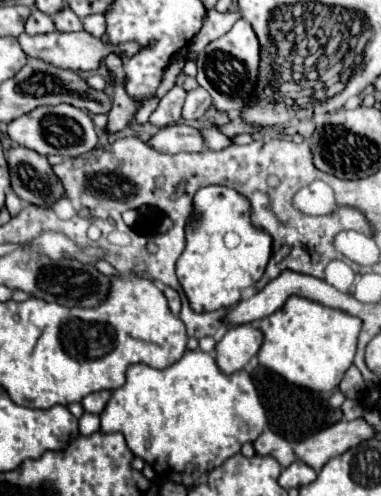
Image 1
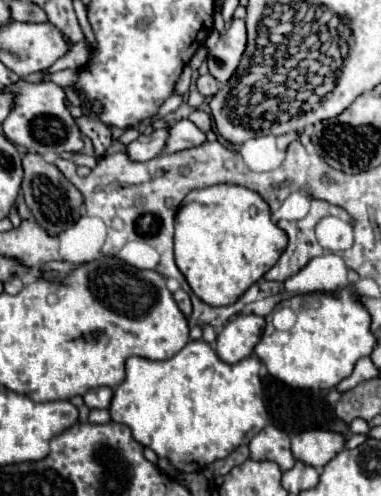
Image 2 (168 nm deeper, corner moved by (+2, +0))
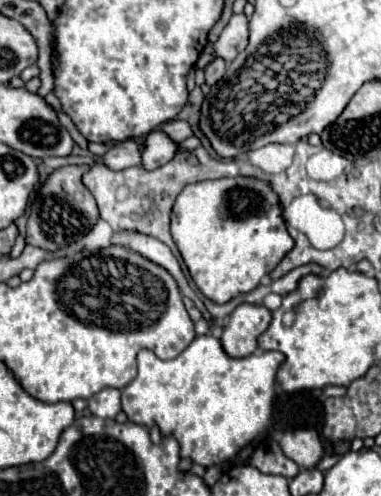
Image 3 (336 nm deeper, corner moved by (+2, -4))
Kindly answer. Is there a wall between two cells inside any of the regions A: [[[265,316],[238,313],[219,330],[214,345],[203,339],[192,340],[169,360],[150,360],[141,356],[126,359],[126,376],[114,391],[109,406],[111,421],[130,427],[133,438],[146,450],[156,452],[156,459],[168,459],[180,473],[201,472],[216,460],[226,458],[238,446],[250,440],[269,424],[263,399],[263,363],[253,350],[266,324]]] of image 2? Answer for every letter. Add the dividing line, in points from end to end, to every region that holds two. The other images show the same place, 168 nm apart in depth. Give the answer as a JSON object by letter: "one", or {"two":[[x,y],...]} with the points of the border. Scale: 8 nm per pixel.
{"A":{"two":[[214,345],[213,348],[217,355],[228,363],[234,363],[253,354]]}}

